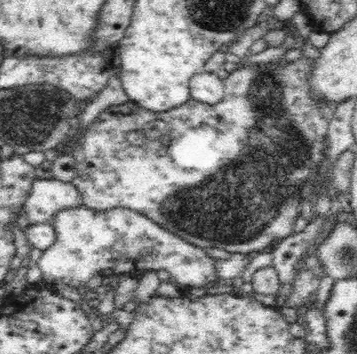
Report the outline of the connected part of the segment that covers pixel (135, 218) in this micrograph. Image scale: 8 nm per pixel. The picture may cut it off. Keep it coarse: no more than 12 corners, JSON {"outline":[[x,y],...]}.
{"outline":[[82,205],[49,223],[37,286],[166,270],[221,284],[204,248],[144,215]]}

